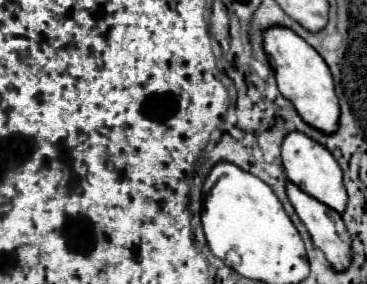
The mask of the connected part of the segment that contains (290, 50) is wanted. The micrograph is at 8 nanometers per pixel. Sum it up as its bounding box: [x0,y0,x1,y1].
[263,26,339,134]

